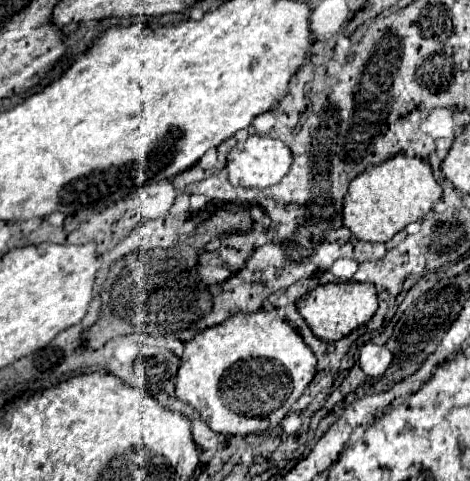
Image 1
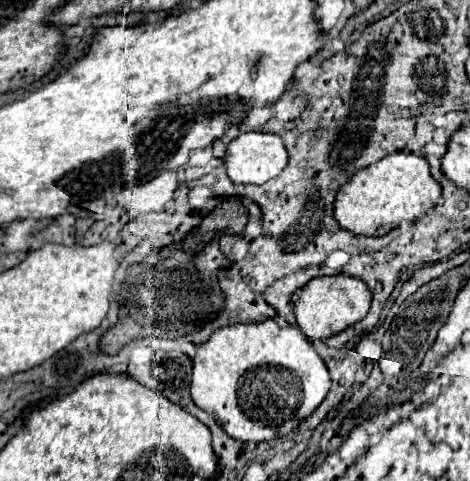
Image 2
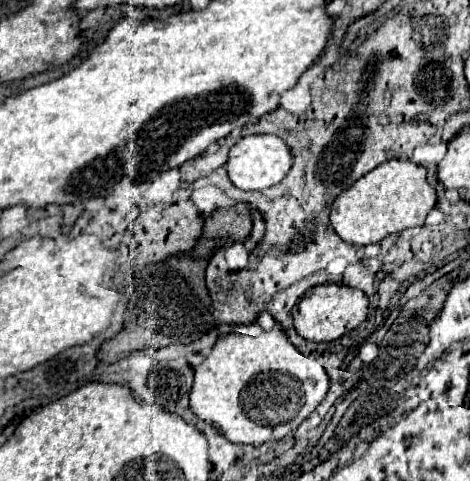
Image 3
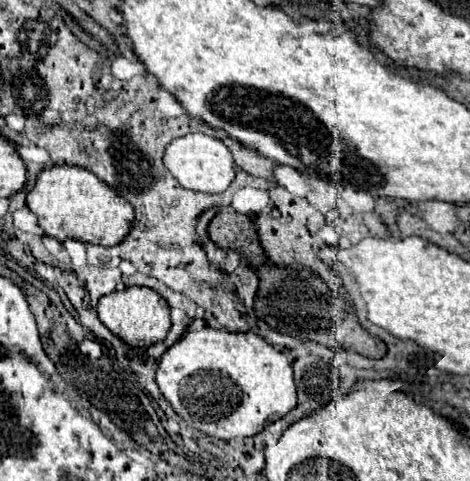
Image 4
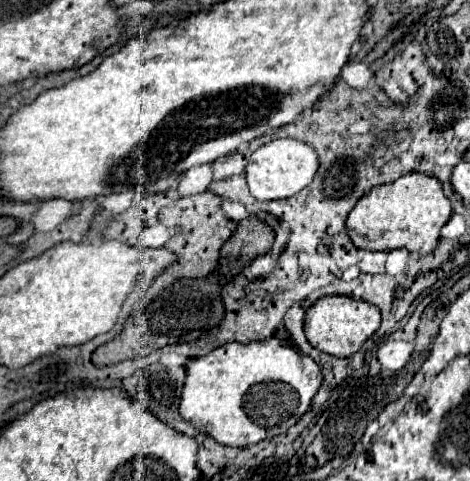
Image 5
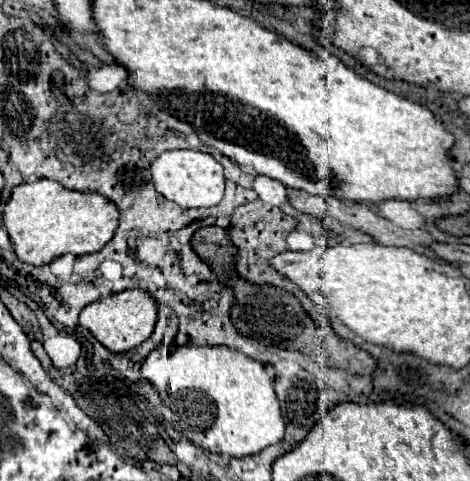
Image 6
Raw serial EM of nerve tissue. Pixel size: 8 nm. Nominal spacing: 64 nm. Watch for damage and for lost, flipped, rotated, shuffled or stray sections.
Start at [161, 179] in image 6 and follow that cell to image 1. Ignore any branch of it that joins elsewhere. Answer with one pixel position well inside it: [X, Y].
[261, 162]

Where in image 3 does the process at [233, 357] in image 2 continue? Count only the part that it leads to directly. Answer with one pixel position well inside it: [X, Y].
[254, 387]

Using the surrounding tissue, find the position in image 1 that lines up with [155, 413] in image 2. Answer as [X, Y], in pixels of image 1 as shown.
[136, 415]

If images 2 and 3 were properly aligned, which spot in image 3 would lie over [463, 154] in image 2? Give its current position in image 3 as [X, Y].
[457, 156]

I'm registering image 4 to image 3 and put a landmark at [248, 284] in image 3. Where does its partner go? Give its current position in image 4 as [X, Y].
[218, 284]

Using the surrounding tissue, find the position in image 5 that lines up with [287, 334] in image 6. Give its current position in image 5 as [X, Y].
[171, 333]

